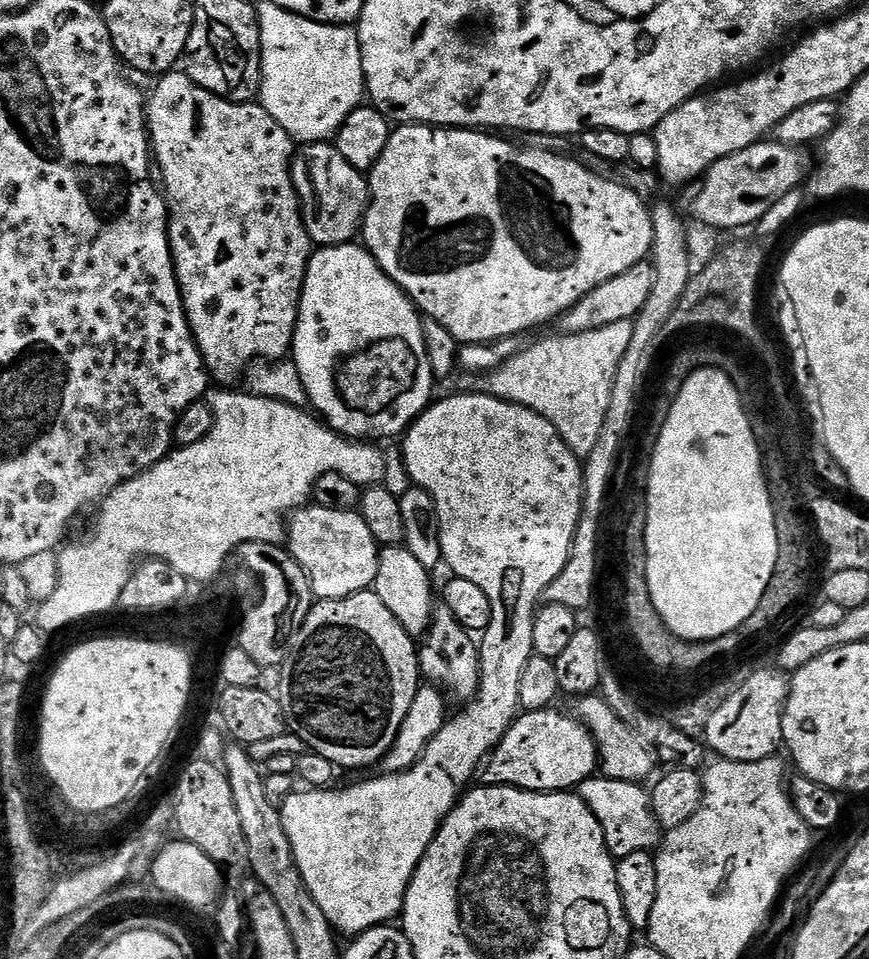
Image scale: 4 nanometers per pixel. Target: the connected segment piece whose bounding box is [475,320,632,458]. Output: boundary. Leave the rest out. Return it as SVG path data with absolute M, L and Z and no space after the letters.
M632 321L614 322L614 326L602 326L600 330L586 330L582 334L555 334L549 340L540 340L537 344L525 347L510 357L501 368L495 372L475 377L477 389L497 396L511 404L521 404L534 414L542 414L554 430L570 446L575 456L586 458L590 450L594 450L598 437L602 434L602 422L606 422L606 410L610 410L610 394L612 379L618 374L618 366L622 362L622 354L626 354L626 346L630 346L632 337Z

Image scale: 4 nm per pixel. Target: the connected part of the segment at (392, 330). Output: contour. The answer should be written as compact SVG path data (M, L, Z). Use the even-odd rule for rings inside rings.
M356 242L317 247L313 251L304 279L290 360L301 375L307 403L323 417L329 428L350 441L381 442L391 436L399 437L434 400L434 381L426 354L421 313L382 271L367 247Z

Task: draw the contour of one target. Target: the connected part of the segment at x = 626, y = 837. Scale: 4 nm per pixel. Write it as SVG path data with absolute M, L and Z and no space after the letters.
M595 774L579 784L578 795L598 818L606 846L616 860L626 854L652 852L661 843L662 829L652 809L652 797L647 787L636 782L622 782L603 774Z

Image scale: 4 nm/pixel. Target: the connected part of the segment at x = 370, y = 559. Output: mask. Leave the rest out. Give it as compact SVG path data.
M305 506L293 512L287 521L286 547L308 576L316 600L341 600L367 592L375 585L380 548L359 511Z

